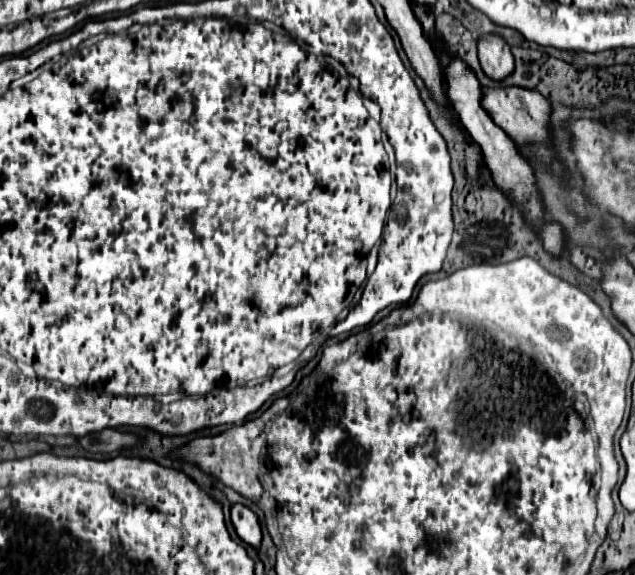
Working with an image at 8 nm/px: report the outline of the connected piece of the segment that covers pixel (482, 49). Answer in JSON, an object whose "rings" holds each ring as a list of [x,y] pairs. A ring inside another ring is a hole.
{"rings":[[[485,36],[479,40],[479,62],[491,80],[505,80],[513,72],[513,54],[503,38]]]}

